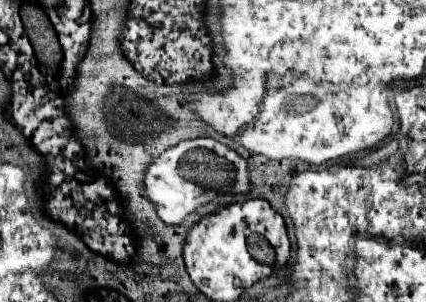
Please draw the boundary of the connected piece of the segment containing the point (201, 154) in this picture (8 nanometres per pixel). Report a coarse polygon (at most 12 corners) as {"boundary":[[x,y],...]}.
{"boundary":[[212,138],[152,160],[144,190],[166,224],[206,204],[248,164]]}

